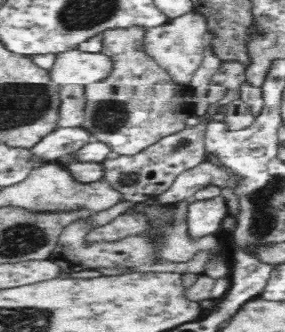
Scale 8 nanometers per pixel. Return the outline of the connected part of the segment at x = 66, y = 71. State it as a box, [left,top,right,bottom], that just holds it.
[49,48,112,87]

